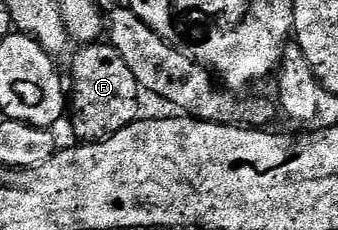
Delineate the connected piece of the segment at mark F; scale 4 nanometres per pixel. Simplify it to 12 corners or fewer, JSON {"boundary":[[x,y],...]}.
{"boundary":[[87,43],[70,68],[81,141],[139,119],[140,87],[111,43]]}

